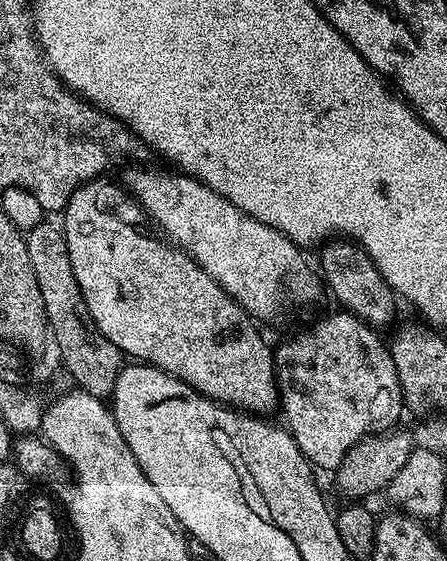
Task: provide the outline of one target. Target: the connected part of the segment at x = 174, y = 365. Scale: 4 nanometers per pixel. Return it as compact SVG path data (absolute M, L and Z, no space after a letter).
M98 177L89 180L88 183L81 184L77 192L69 198L69 203L63 212L63 230L67 241L67 253L71 257L71 269L75 269L75 281L79 281L79 289L91 317L95 321L97 330L107 337L122 353L122 356L138 363L144 363L150 367L158 367L161 371L166 371L171 377L183 381L191 389L195 389L200 395L205 395L209 399L214 399L217 403L224 403L238 411L243 411L258 417L272 416L272 411L276 412L279 407L279 396L277 394L277 369L273 366L275 354L272 346L265 344L263 336L257 332L258 324L254 322L248 311L244 311L237 304L236 299L232 299L209 274L206 273L187 252L173 246L164 238L153 235L140 235L137 232L136 223L143 219L143 212L136 202L127 194L124 186L120 182L108 183L108 178Z

